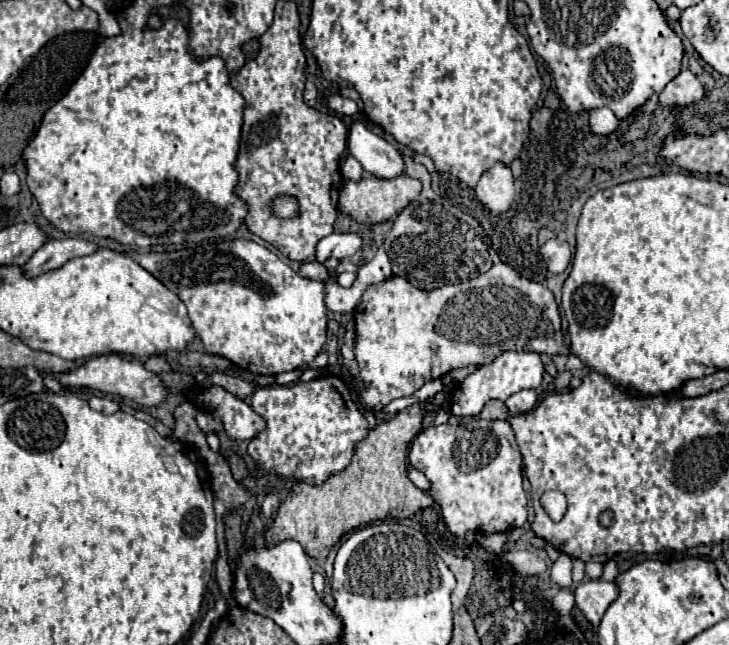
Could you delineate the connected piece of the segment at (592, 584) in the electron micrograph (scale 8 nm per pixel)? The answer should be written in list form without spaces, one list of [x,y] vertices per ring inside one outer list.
[[[589,579],[577,585],[575,589],[575,605],[583,611],[583,615],[591,621],[593,627],[599,625],[607,607],[617,599],[617,585],[603,579]]]

